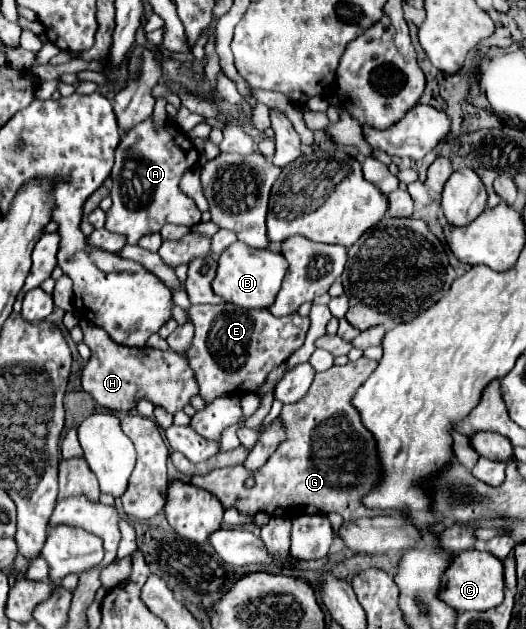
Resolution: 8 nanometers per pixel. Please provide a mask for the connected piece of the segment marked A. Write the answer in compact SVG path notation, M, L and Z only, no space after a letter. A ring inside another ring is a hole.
M148 119L148 121L140 123L140 127L128 131L128 135L124 135L124 139L120 141L120 147L116 149L116 163L112 169L112 183L114 185L110 191L112 207L106 213L106 229L112 233L124 235L128 245L136 245L144 235L160 233L160 229L166 223L188 225L188 227L196 225L200 221L200 211L198 211L196 203L180 191L180 185L178 185L184 171L188 171L196 163L198 163L196 147L174 125L166 125L162 129L156 129L156 127L152 127L152 119Z

